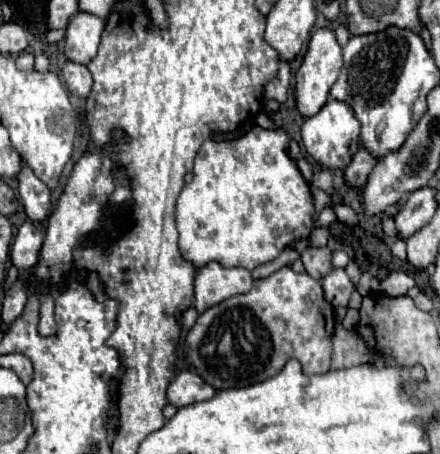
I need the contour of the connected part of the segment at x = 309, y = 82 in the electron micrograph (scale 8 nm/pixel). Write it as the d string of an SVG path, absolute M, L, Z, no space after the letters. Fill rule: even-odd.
M317 29L311 35L309 41L309 49L307 55L299 67L299 71L295 73L295 89L297 89L297 111L303 117L313 117L329 99L329 89L333 87L333 83L337 81L337 75L341 71L343 59L341 59L341 47L335 39L335 33L329 29Z

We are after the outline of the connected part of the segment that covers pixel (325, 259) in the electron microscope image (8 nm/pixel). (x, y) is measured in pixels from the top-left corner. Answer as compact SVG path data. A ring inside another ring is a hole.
M309 247L301 253L301 261L305 271L313 277L313 279L323 279L327 277L335 267L331 263L331 249L327 247Z

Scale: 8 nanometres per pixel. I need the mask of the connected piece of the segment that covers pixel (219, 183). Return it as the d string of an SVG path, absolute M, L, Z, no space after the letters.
M253 127L233 141L205 141L195 157L193 181L187 183L177 199L177 231L179 249L195 267L217 261L223 267L247 267L273 261L289 243L307 237L311 229L311 213L315 221L315 207L311 191L295 161L289 157L289 135L283 129Z

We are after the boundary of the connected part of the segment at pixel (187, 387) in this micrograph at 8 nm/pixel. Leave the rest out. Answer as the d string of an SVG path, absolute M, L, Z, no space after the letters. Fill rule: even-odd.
M179 371L171 387L167 389L167 399L177 409L199 401L209 401L213 399L213 395L215 395L215 389L207 385L197 373L191 373L191 371Z

